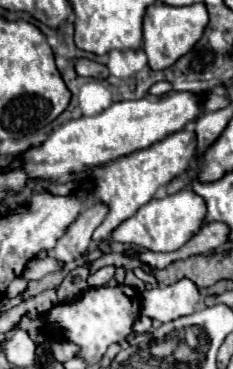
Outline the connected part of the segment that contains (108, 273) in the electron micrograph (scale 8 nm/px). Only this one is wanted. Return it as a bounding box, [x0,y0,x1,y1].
[88,266,116,286]

